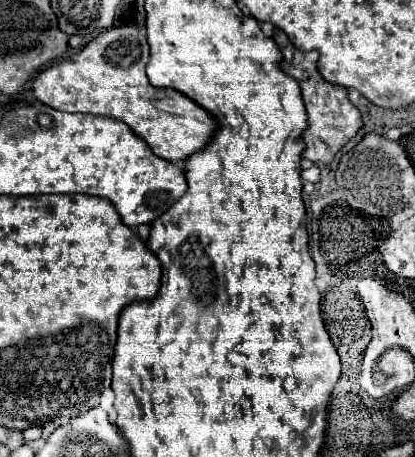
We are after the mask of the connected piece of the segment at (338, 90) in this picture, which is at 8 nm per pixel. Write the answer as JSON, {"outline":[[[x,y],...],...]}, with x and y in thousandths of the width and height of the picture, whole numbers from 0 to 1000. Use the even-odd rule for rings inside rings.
{"outline":[[[704,94],[680,103],[684,116],[694,116],[694,133],[680,129],[675,147],[684,160],[694,160],[699,168],[708,168],[728,195],[728,217],[737,230],[737,247],[742,247],[742,278],[728,291],[728,304],[737,313],[733,326],[733,344],[747,348],[752,357],[795,357],[800,344],[810,339],[810,330],[843,304],[858,295],[858,287],[872,278],[872,260],[867,260],[867,243],[843,225],[839,208],[834,208],[834,190],[824,186],[800,186],[790,182],[761,138],[766,138],[766,112],[723,112],[713,107]]]}

